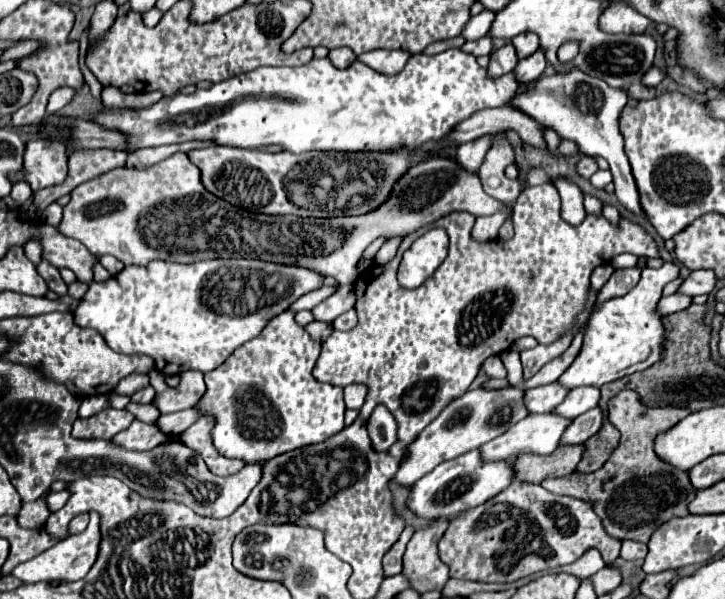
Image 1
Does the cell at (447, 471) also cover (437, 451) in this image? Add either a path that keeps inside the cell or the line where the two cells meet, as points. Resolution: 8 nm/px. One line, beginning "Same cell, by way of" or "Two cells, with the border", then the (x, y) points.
Two cells, with the border (409, 488), (414, 485), (414, 482), (429, 474), (429, 471), (434, 470), (442, 462), (453, 460), (462, 454), (466, 454), (466, 452), (479, 449)

